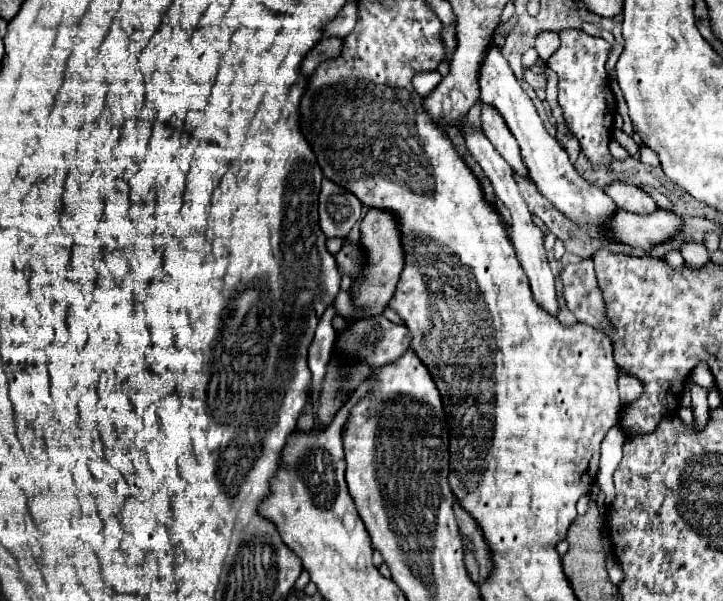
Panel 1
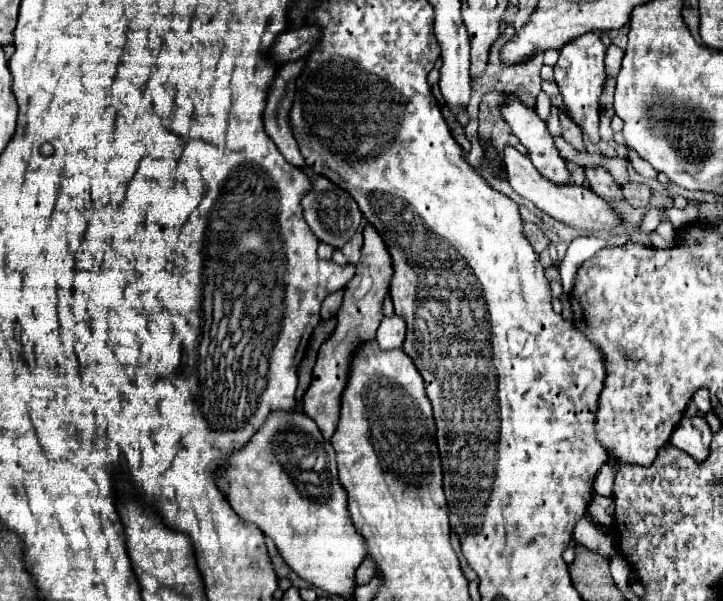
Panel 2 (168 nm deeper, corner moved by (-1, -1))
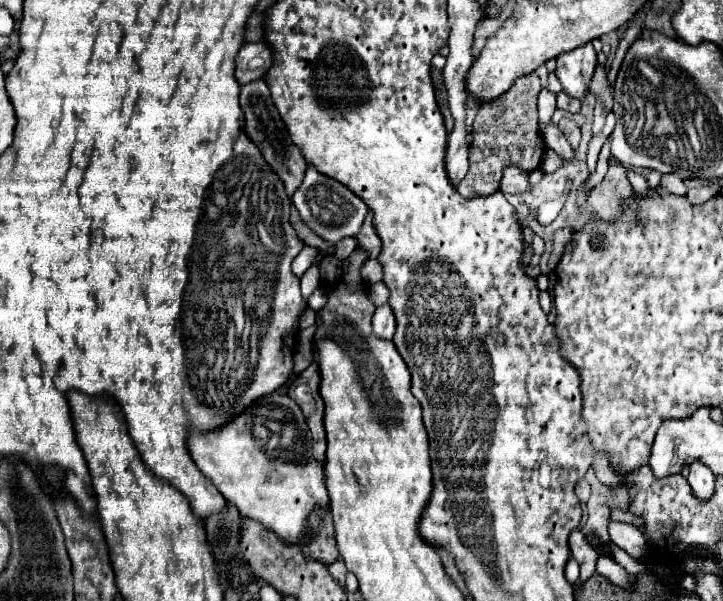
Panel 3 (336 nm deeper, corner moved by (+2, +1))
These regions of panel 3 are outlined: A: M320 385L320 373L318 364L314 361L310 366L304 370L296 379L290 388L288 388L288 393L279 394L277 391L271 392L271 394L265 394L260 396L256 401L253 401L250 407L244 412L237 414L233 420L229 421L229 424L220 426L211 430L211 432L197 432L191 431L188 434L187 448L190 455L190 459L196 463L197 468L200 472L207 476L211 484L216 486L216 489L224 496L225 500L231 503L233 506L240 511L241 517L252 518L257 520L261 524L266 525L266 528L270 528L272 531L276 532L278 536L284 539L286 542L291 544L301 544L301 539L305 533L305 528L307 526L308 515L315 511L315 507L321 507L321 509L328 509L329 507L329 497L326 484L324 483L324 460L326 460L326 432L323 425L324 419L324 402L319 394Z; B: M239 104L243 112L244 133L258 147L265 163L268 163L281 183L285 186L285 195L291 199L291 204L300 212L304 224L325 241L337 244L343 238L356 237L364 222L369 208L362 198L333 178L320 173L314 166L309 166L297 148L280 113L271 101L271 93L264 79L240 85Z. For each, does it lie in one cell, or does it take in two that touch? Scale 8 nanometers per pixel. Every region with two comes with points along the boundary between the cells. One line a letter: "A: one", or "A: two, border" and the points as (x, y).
A: two, border (286, 395), (301, 410), (311, 434), (311, 455), (323, 464)
B: two, border (308, 165), (300, 185), (291, 197)

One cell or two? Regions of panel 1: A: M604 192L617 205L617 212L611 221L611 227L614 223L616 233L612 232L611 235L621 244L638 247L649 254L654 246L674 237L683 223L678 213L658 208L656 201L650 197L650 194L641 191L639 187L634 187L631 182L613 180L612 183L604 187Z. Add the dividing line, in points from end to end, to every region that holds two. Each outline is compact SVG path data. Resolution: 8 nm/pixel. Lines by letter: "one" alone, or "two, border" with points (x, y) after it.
A: two, border (617, 208), (638, 214), (648, 213), (659, 208)

